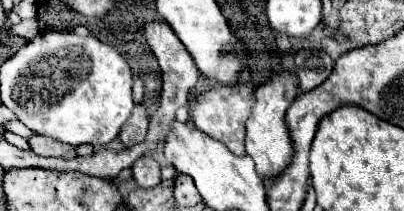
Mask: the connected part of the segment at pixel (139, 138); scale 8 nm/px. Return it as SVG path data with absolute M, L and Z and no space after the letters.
M136 105L128 121L122 125L120 139L126 147L134 147L146 139L148 133L148 111L144 105Z

